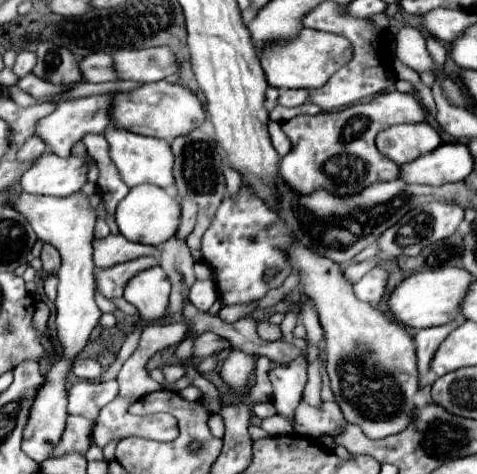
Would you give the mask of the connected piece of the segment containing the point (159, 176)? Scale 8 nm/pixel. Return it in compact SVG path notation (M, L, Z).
M114 123L108 125L108 129L104 131L104 137L110 145L110 157L118 165L118 171L124 177L124 183L128 187L136 187L136 185L142 185L142 183L168 187L174 181L174 175L172 175L174 157L172 157L172 149L170 149L168 141L136 135L136 133L122 129L122 127L116 127Z

